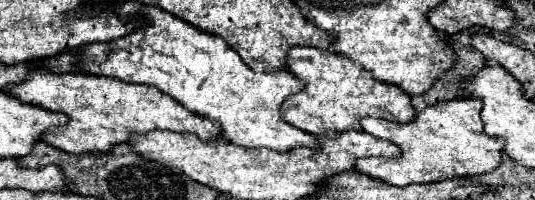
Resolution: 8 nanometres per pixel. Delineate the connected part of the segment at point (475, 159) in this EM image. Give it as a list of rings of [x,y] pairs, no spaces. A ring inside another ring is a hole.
[[[464,98],[452,102],[440,102],[426,108],[408,124],[396,124],[382,118],[360,120],[364,132],[384,138],[400,146],[400,158],[362,158],[356,166],[368,176],[378,176],[388,180],[388,184],[430,184],[454,176],[478,176],[492,172],[502,162],[504,140],[488,136],[484,132],[484,122],[480,118],[482,102],[478,98]]]

